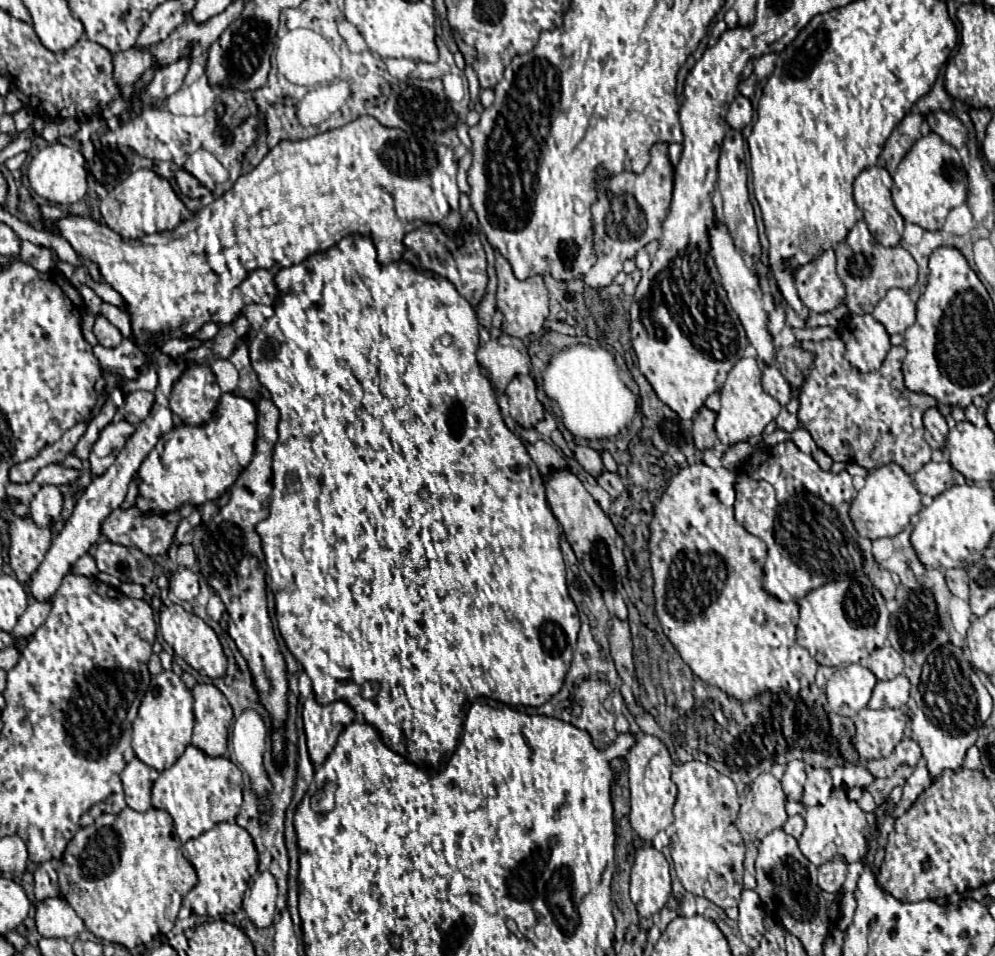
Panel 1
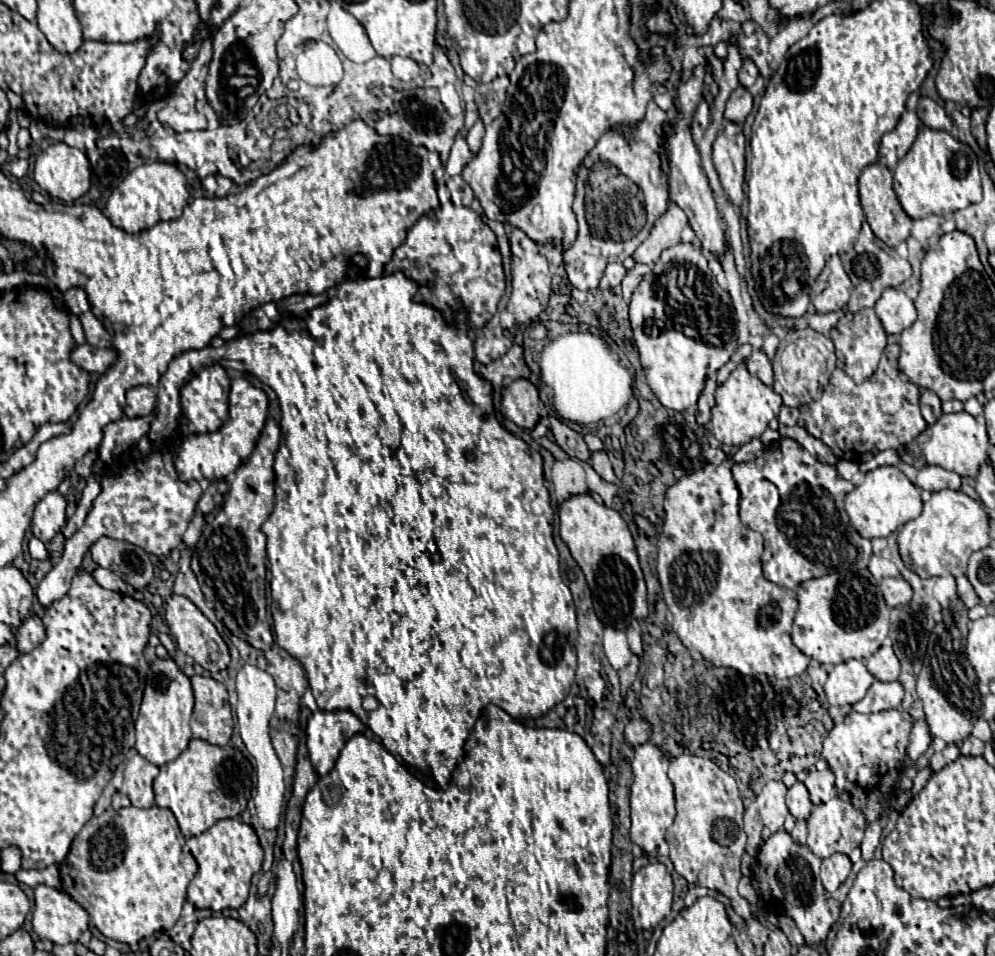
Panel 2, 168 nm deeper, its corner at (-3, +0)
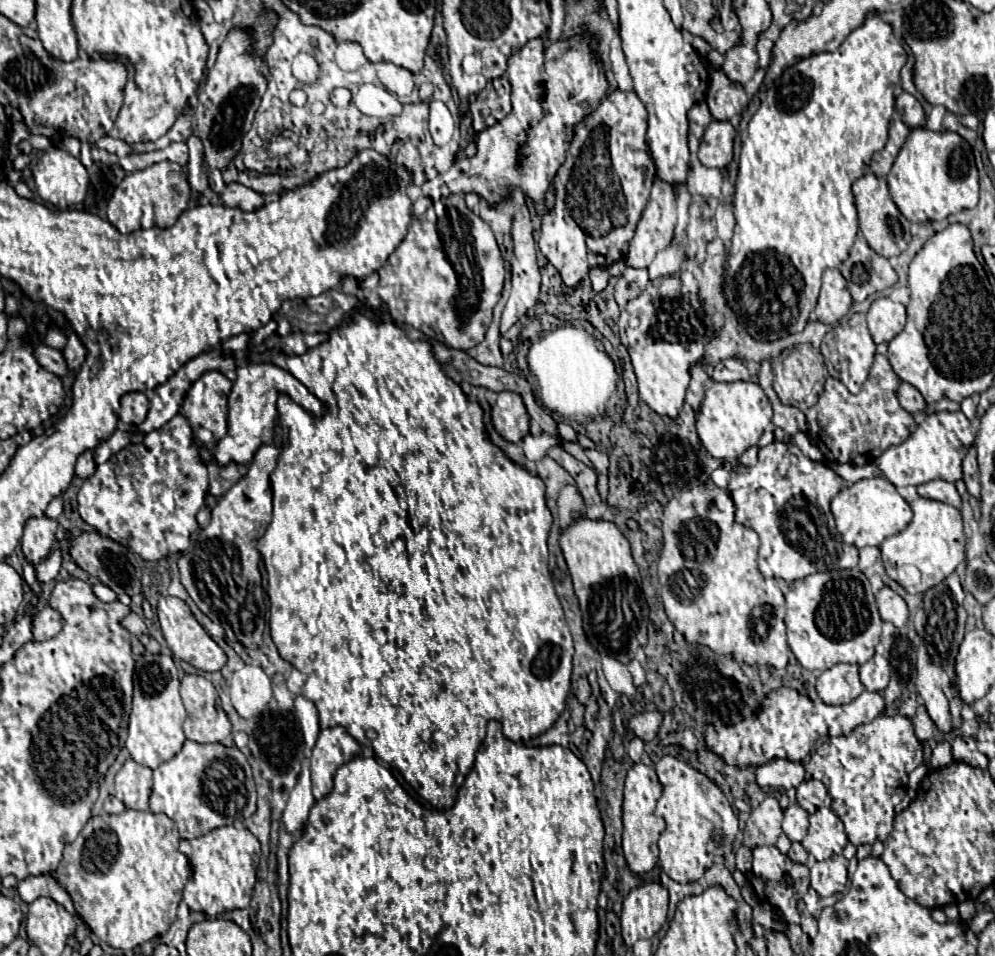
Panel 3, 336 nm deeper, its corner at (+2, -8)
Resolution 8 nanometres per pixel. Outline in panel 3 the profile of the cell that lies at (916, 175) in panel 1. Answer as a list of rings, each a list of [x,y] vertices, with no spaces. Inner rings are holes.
[[[913,128],[903,144],[887,184],[893,202],[909,222],[941,222],[949,214],[975,208],[979,200],[977,166],[971,146],[955,132],[931,132]]]

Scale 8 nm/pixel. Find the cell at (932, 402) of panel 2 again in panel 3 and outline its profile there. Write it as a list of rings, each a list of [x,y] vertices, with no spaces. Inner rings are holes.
[[[901,382],[901,386],[899,386],[899,390],[897,390],[897,396],[899,396],[899,402],[901,402],[901,406],[909,412],[909,414],[921,414],[921,412],[925,412],[925,408],[927,408],[927,402],[923,400],[923,396],[919,394],[919,390],[915,390],[911,384],[907,384],[907,382]]]

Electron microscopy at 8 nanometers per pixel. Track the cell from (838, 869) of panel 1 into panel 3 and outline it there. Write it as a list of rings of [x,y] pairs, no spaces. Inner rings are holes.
[[[831,856],[811,866],[811,886],[819,896],[833,896],[843,892],[847,884],[847,860],[843,856]]]

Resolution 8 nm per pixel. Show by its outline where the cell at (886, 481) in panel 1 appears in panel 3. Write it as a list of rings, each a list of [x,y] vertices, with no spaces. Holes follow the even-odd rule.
[[[882,476],[869,480],[859,480],[853,486],[844,487],[831,502],[831,512],[837,522],[837,530],[841,532],[847,544],[857,548],[863,546],[881,546],[885,538],[905,530],[913,518],[911,506],[903,500],[897,488]]]

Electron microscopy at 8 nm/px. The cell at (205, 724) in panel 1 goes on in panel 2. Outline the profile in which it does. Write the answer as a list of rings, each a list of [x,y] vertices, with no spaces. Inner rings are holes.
[[[194,674],[190,680],[194,692],[194,714],[190,728],[194,738],[226,746],[230,742],[234,726],[226,686],[210,676]]]

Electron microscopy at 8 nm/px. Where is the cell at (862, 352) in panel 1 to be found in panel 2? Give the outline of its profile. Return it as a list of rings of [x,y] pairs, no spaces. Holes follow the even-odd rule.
[[[864,308],[856,314],[848,314],[832,328],[830,338],[836,346],[836,366],[842,368],[854,382],[864,382],[878,368],[880,356],[886,348],[886,332],[874,308]]]

